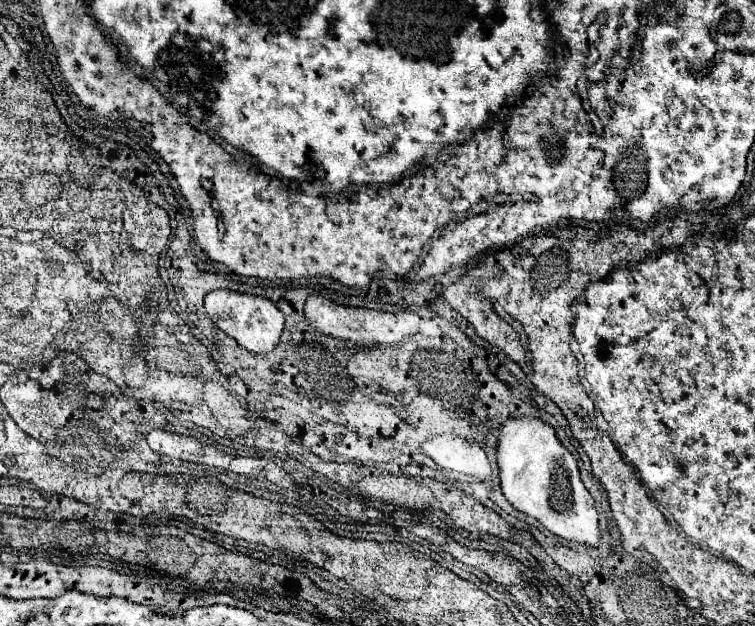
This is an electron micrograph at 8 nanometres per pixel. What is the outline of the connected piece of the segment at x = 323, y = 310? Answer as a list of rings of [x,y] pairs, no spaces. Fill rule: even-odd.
[[[310,295],[306,305],[304,305],[304,315],[310,323],[312,329],[316,329],[322,335],[330,335],[342,341],[350,343],[384,343],[384,345],[398,345],[406,337],[418,333],[420,317],[416,313],[382,313],[382,311],[372,311],[372,309],[352,309],[352,307],[342,307],[336,305],[322,295]]]

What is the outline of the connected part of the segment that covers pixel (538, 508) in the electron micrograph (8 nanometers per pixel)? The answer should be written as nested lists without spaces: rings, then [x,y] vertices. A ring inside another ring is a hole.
[[[532,417],[508,419],[498,439],[498,467],[502,493],[518,511],[538,519],[560,539],[576,541],[592,549],[600,545],[594,497],[580,481],[576,459],[558,441],[554,427]]]

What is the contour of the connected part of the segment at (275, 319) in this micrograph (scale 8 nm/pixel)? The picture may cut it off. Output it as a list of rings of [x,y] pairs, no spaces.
[[[210,291],[204,297],[204,309],[206,315],[214,321],[218,329],[222,329],[228,337],[232,337],[240,347],[244,347],[250,353],[270,353],[284,329],[284,315],[282,311],[268,299],[256,297],[256,295],[242,295],[242,293],[230,293],[230,291]]]

